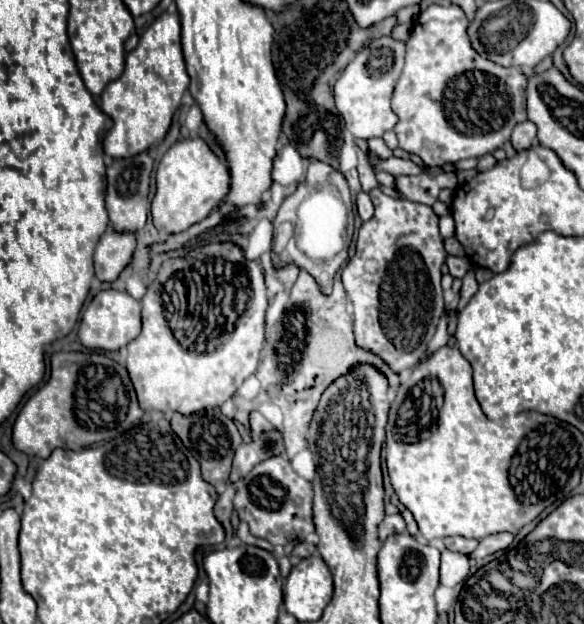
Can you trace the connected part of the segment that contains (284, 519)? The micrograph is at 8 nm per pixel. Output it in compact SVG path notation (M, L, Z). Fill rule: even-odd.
M273 456L257 464L241 482L237 482L235 512L239 520L249 524L253 536L263 538L271 544L301 542L313 530L313 488L301 478L283 456Z

